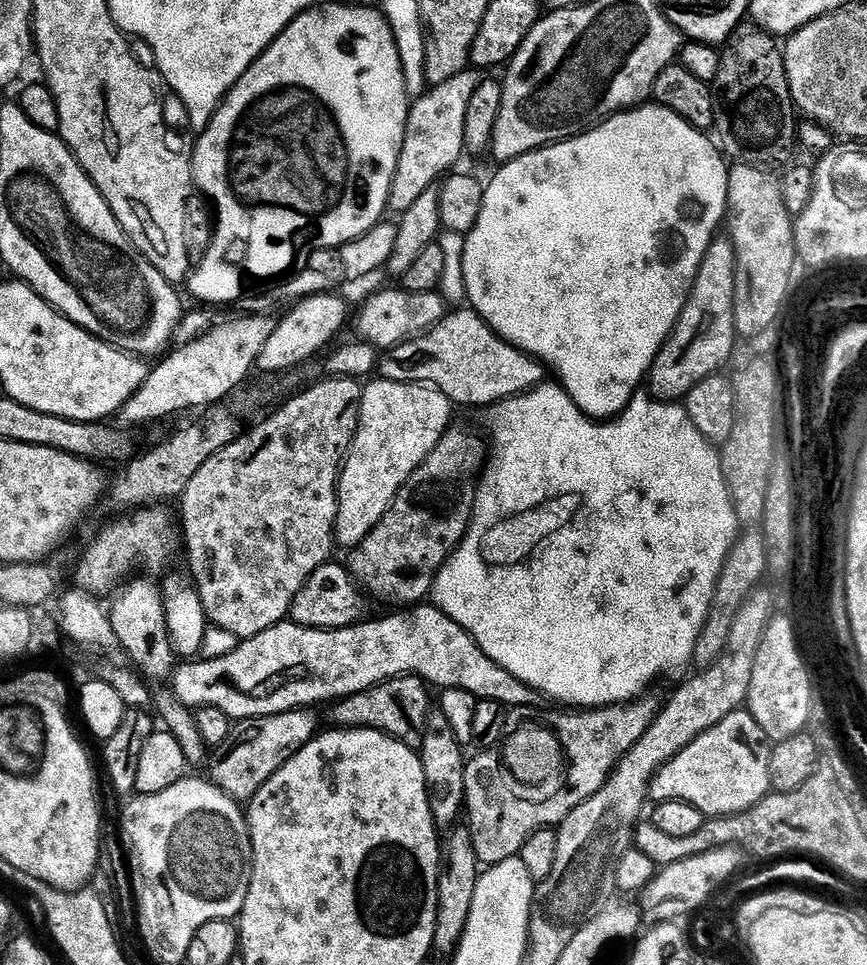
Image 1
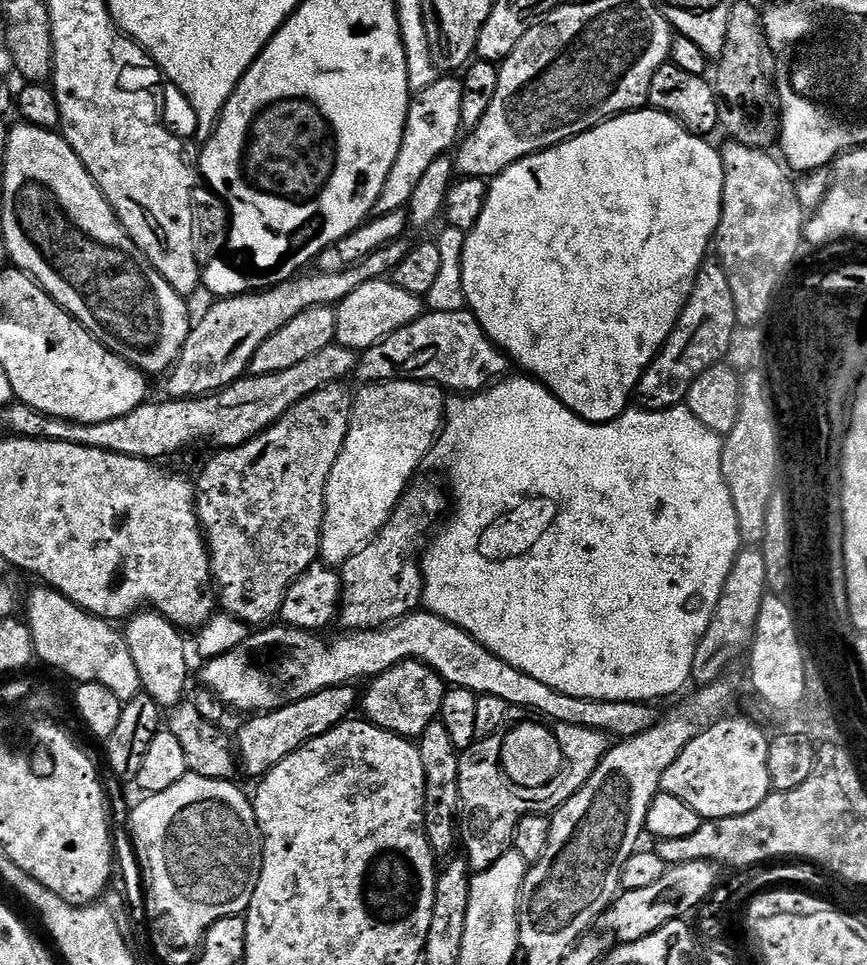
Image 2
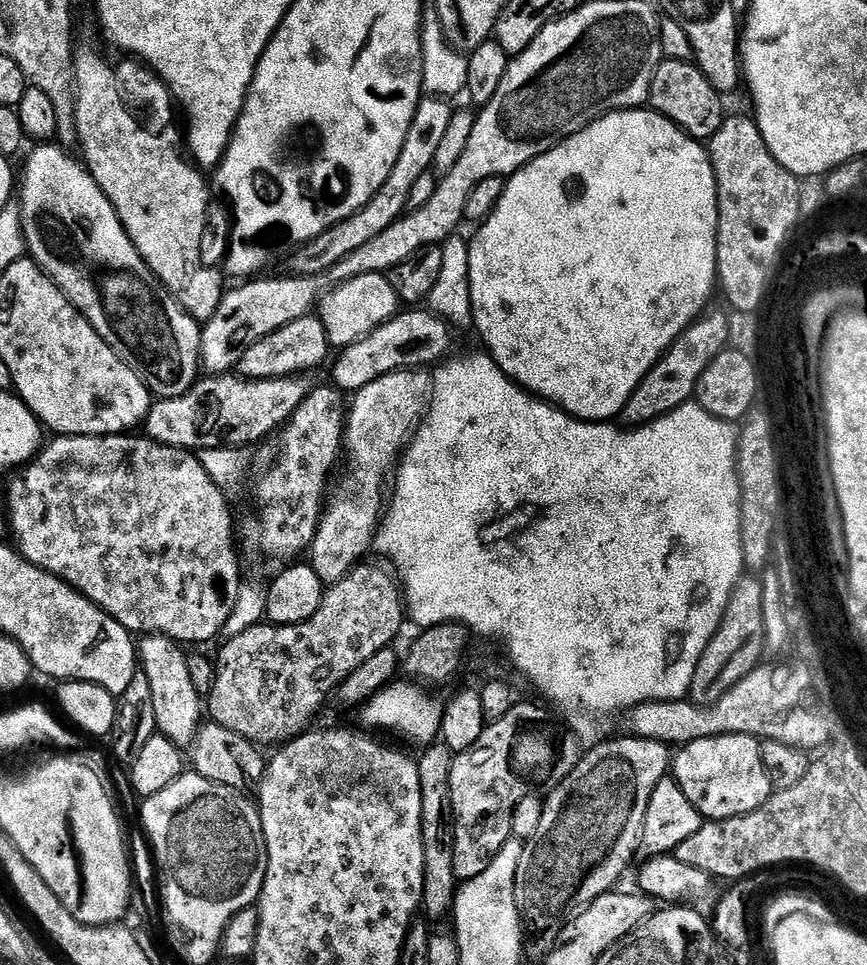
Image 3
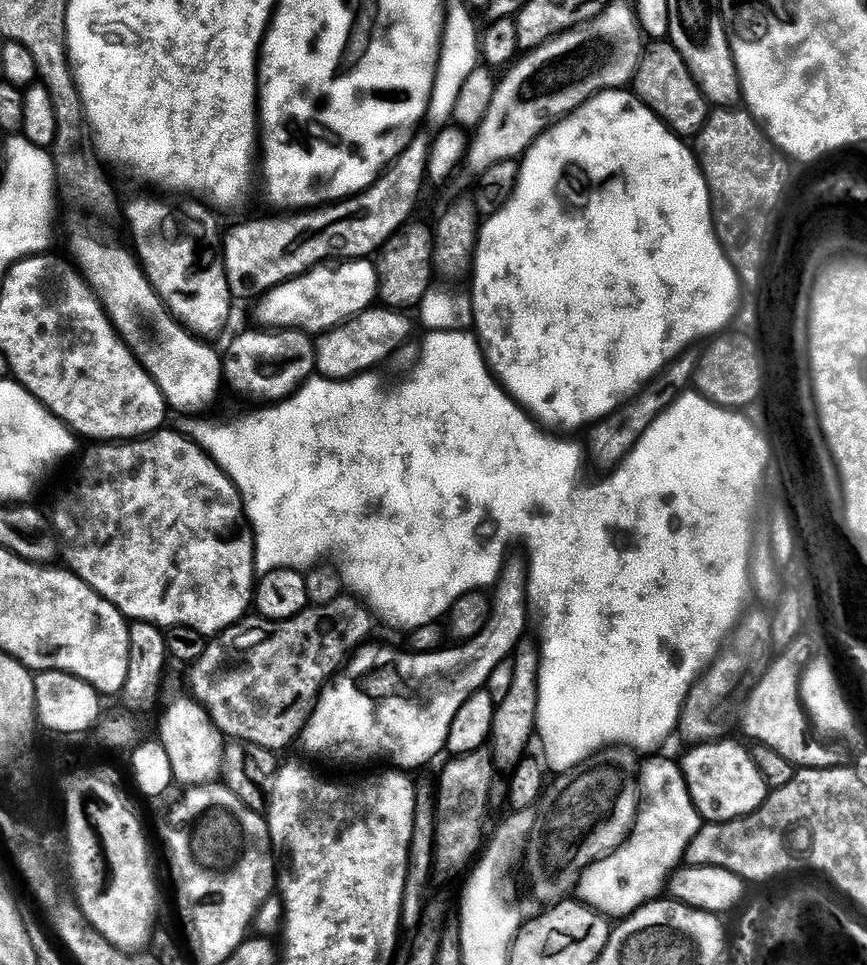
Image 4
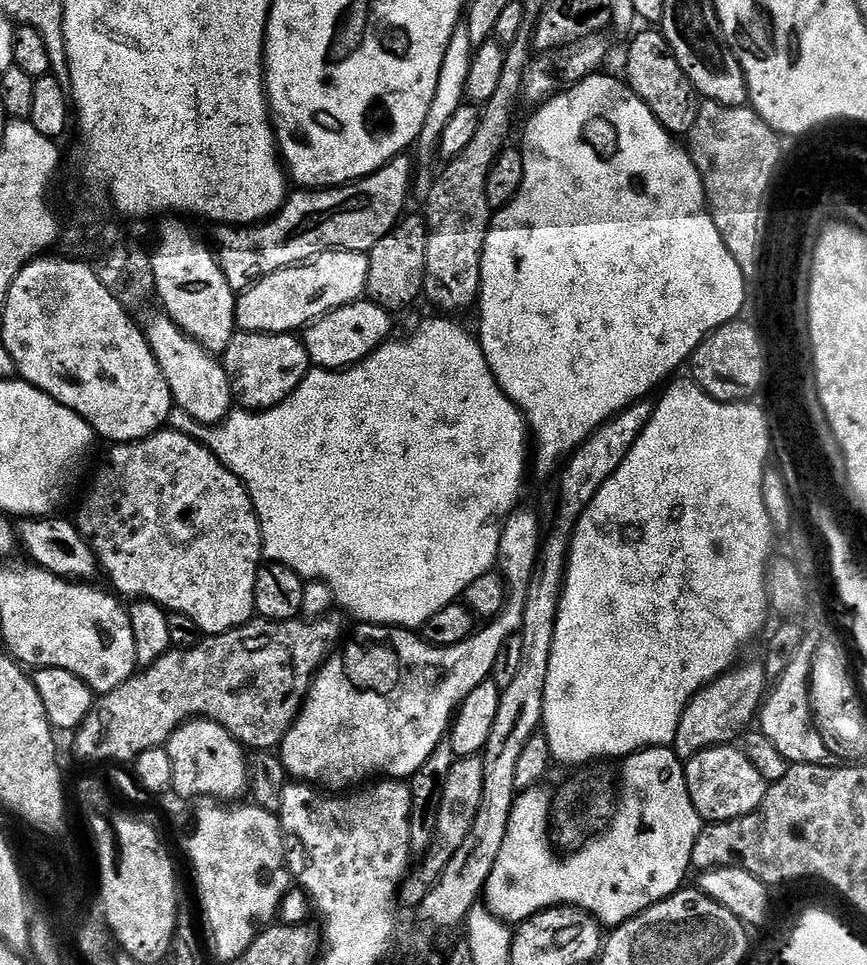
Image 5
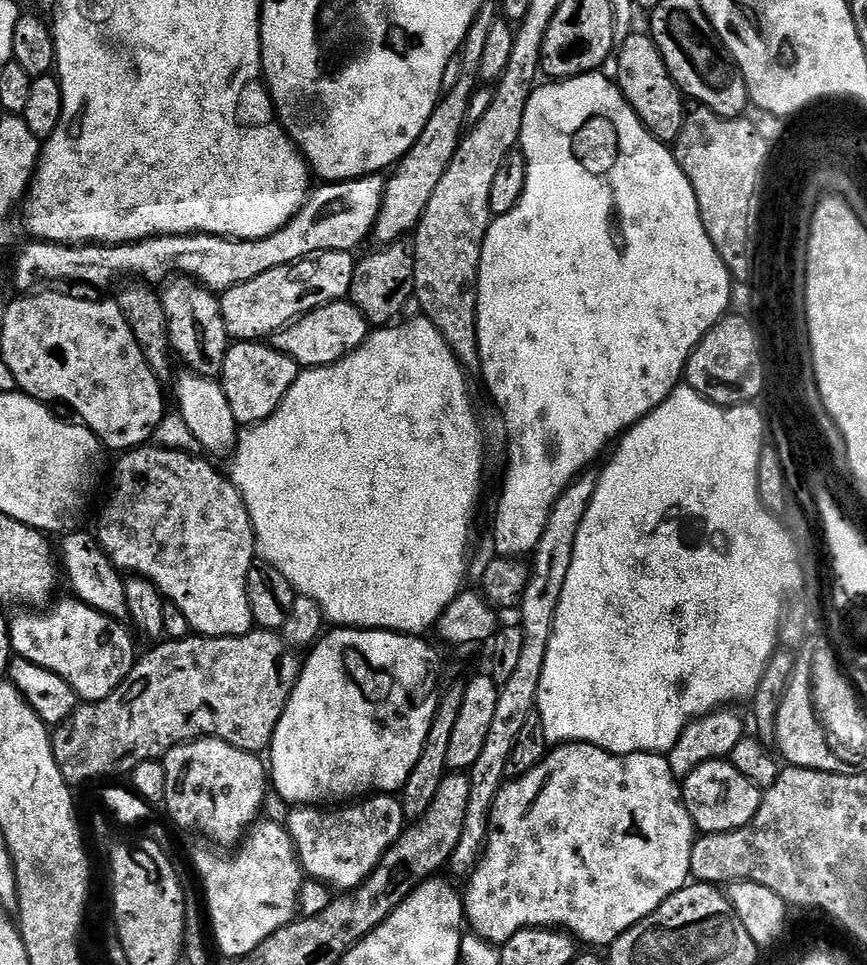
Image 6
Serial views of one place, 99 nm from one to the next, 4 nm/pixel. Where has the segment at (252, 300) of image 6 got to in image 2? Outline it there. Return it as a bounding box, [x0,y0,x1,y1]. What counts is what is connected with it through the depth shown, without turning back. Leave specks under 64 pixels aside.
[335,278,426,354]

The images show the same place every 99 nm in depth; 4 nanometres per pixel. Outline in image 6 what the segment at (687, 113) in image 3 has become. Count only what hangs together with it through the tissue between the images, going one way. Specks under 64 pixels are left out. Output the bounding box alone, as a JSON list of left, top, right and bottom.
[615,46,686,142]

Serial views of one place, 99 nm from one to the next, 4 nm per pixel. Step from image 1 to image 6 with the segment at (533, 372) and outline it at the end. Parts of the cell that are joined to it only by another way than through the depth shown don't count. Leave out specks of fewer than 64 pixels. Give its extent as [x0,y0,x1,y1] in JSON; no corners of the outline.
[271,299,370,369]

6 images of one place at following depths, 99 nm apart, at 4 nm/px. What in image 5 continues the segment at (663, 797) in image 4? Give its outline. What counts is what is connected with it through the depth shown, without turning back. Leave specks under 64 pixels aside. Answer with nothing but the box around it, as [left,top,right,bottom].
[482,746,702,929]

